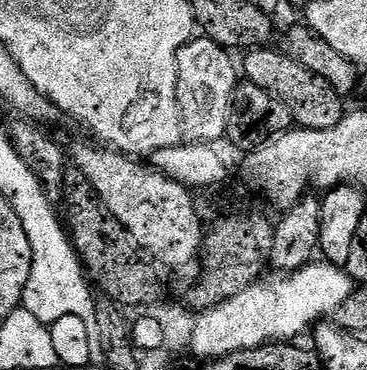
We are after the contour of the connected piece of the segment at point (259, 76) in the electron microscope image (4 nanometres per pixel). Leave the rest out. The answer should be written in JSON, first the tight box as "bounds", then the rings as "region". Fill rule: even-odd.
{"bounds":[243,47,347,130],"region":[[[272,47],[255,48],[244,53],[245,68],[243,64],[243,76],[248,83],[259,86],[259,90],[267,90],[293,116],[293,123],[296,127],[307,130],[331,130],[339,126],[339,122],[347,115],[346,101],[319,74],[311,74],[299,62],[295,62],[284,51],[272,52]]]}

